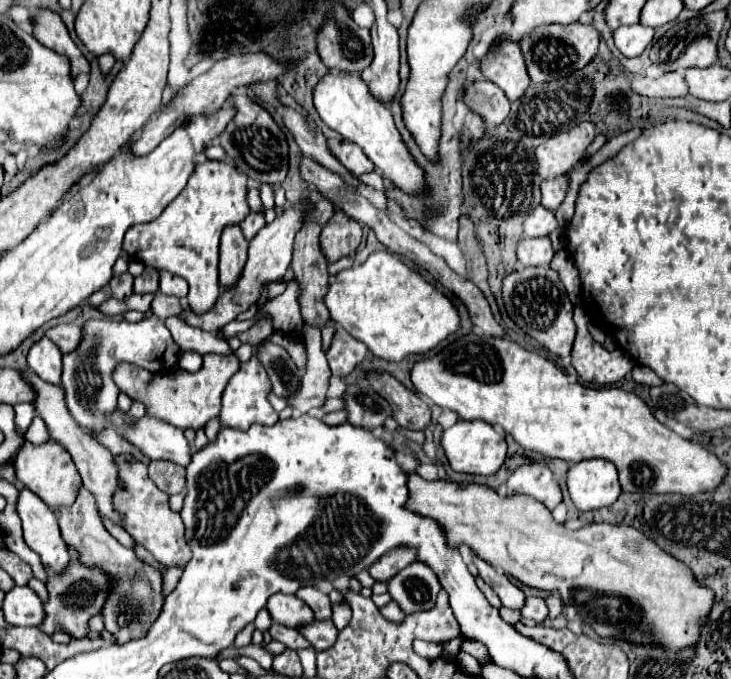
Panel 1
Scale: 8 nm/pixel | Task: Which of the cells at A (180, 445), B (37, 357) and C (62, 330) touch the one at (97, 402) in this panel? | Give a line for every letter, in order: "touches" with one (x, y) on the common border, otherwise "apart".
A: touches (110, 416)
B: touches (61, 369)
C: touches (76, 343)

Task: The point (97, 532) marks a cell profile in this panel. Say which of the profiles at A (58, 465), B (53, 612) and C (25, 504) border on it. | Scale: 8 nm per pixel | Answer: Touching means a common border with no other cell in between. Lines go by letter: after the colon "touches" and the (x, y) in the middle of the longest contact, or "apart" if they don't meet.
A: touches (73, 502)
B: touches (95, 566)
C: touches (59, 529)

